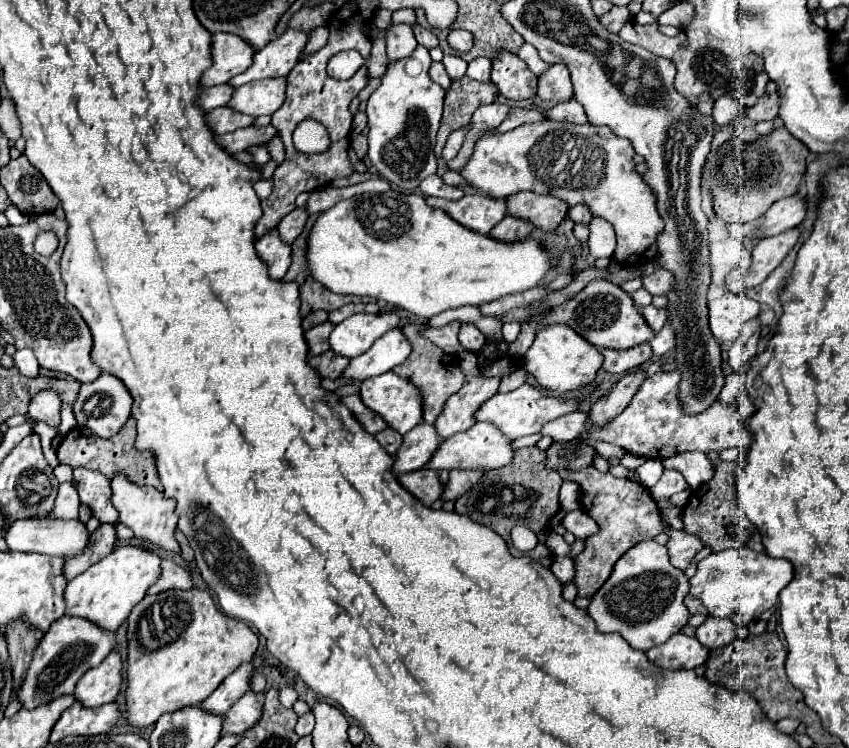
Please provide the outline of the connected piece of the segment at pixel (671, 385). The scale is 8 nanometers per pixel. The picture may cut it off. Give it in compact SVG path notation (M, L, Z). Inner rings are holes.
M678 370L656 372L640 386L636 396L628 404L628 408L622 410L614 420L610 420L604 426L590 424L588 412L572 412L546 424L540 434L552 436L554 442L556 440L568 442L580 436L588 436L590 440L604 440L604 442L616 444L624 448L628 454L646 456L654 460L658 458L664 460L664 458L670 458L674 454L688 452L688 450L708 454L708 452L722 452L734 446L752 444L752 432L746 428L736 408L736 400L732 400L730 404L722 404L720 400L716 400L710 408L706 408L706 412L700 412L698 416L690 416L682 408L682 402L678 400L678 380L682 380L682 374Z

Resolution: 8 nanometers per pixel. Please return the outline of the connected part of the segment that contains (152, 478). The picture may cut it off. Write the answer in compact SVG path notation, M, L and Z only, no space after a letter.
M130 418L122 430L112 436L110 440L104 440L104 438L98 438L94 434L80 434L80 436L72 436L72 430L64 436L62 444L58 446L58 460L62 464L68 464L72 468L88 468L88 470L96 470L96 472L102 472L106 478L112 478L116 472L124 472L132 482L136 484L142 484L142 486L154 486L156 490L162 490L162 484L158 480L158 474L156 474L156 466L154 466L154 458L148 454L148 452L136 452L134 448L134 438L136 438L136 422Z

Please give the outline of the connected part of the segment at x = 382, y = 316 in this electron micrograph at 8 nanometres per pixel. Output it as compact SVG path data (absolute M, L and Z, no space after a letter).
M380 312L380 314L354 314L340 324L336 324L330 334L330 346L334 352L356 358L366 352L382 334L400 324L400 312Z

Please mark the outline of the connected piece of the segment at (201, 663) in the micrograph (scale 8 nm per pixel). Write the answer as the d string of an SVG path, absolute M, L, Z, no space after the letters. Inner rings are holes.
M192 588L148 594L128 618L128 690L126 690L128 722L132 726L144 728L154 724L164 712L174 712L182 706L200 704L240 664L250 662L256 648L258 636L244 622L238 622L222 614L214 604L210 592Z

